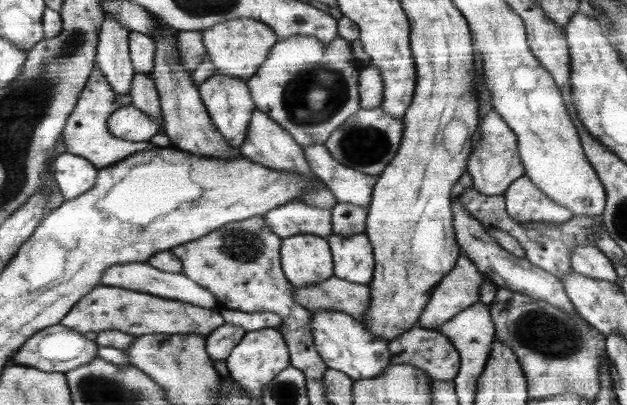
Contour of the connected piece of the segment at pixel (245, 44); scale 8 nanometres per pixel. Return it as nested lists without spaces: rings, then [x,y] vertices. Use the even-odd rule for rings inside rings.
[[[251,18],[224,21],[202,30],[204,46],[217,73],[233,76],[246,81],[257,74],[261,65],[268,59],[271,49],[279,41],[276,32],[268,24]]]

